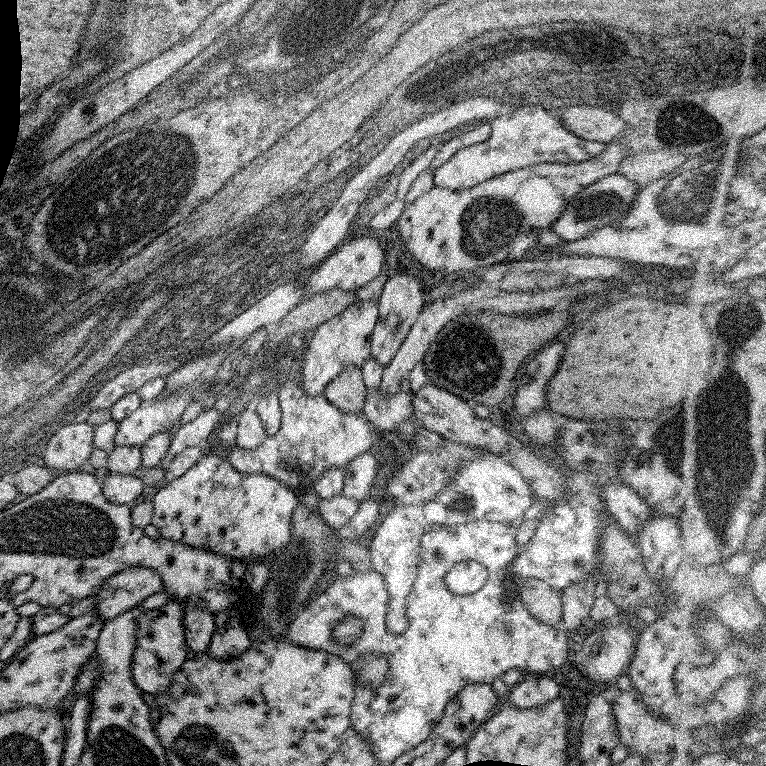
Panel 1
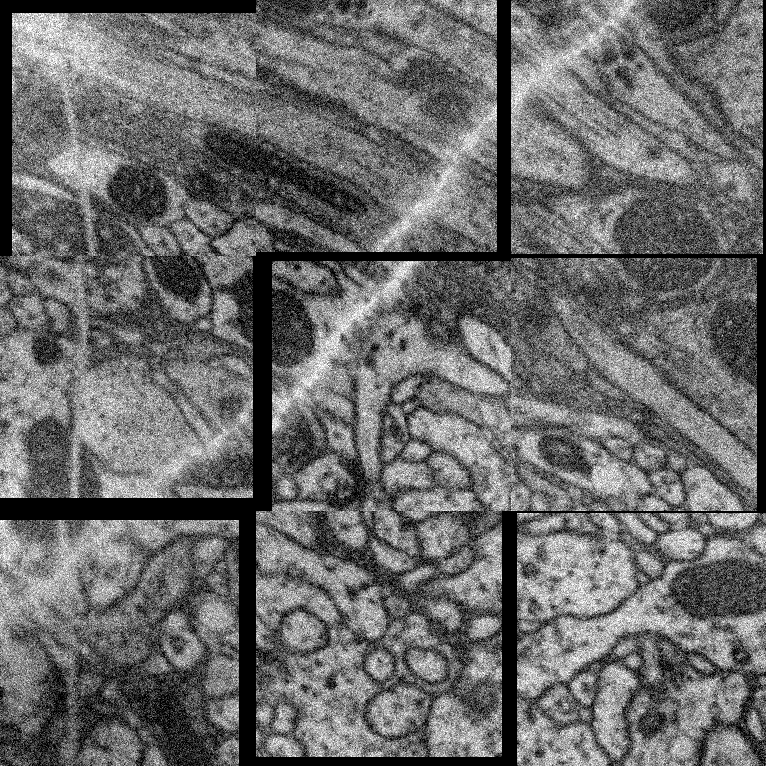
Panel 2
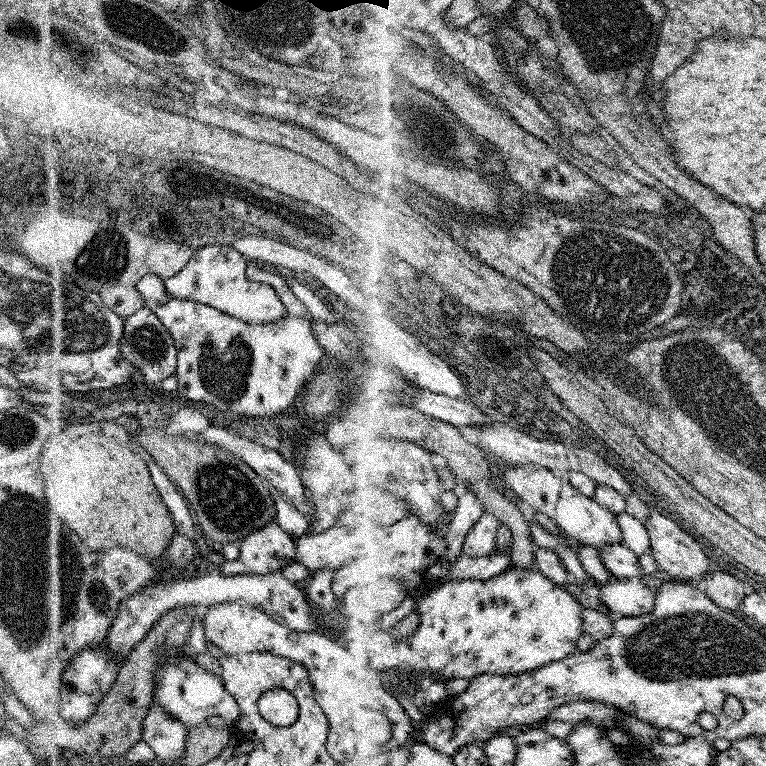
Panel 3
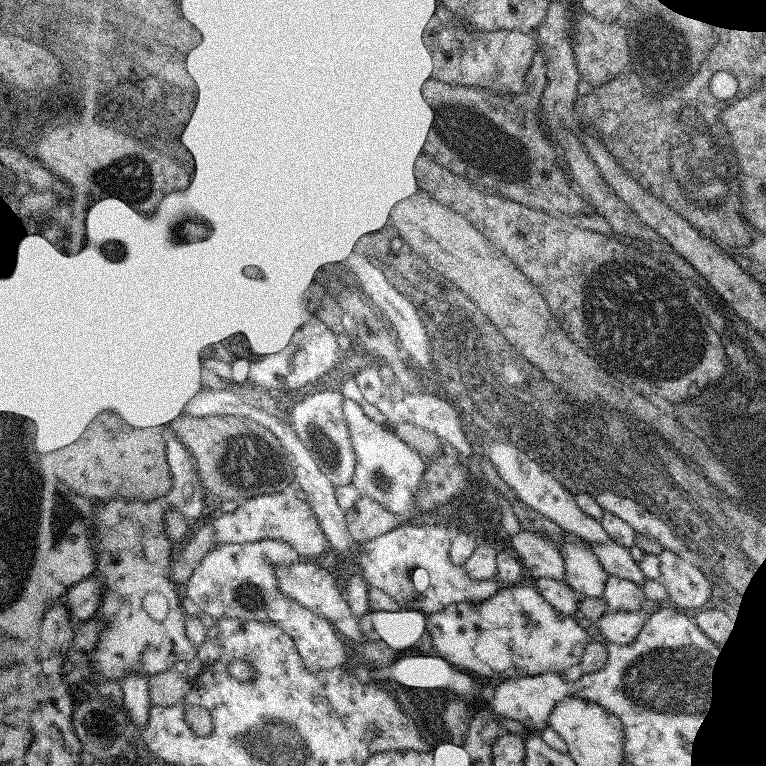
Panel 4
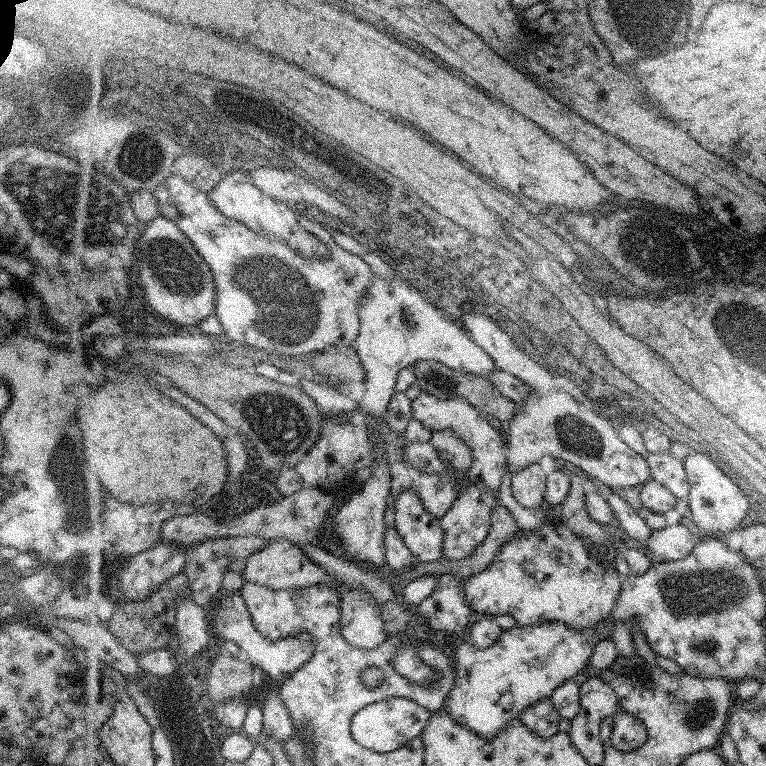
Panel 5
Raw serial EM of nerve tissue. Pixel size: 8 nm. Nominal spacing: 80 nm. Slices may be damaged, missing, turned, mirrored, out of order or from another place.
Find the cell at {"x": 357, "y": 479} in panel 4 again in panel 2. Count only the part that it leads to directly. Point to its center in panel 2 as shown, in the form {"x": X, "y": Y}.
{"x": 449, "y": 433}

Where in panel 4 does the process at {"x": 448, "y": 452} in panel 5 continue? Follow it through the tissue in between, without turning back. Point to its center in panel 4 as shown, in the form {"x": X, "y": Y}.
{"x": 368, "y": 519}

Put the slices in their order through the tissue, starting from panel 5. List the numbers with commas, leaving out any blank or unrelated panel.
5, 2, 3, 1, 4

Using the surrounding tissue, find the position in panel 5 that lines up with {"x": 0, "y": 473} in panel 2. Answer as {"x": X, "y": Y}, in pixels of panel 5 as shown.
{"x": 20, "y": 511}

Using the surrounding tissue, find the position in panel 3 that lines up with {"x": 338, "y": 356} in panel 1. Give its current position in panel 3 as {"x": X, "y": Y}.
{"x": 383, "y": 480}

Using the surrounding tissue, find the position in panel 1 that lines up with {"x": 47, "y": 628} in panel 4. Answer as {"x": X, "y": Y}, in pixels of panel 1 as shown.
{"x": 674, "y": 557}

